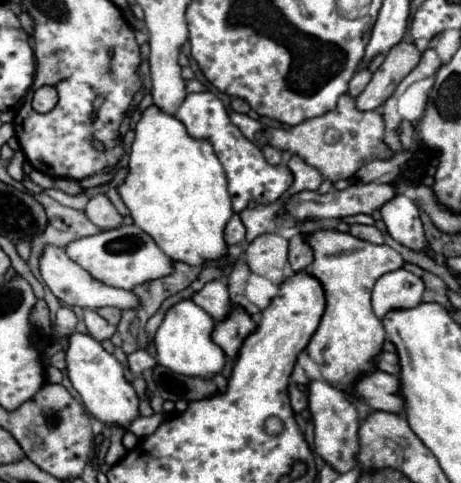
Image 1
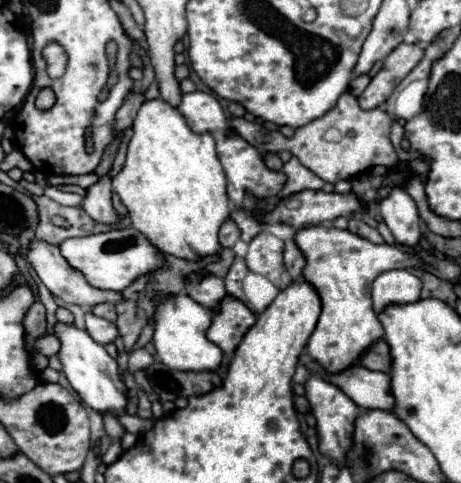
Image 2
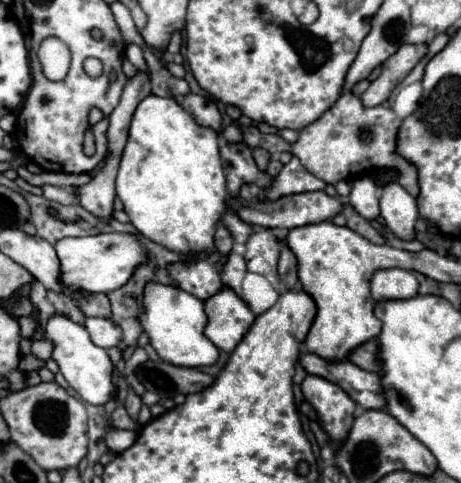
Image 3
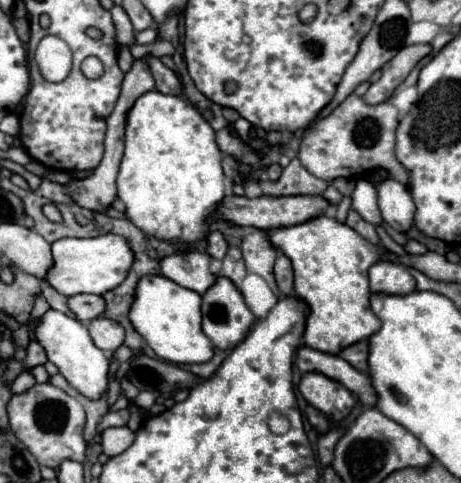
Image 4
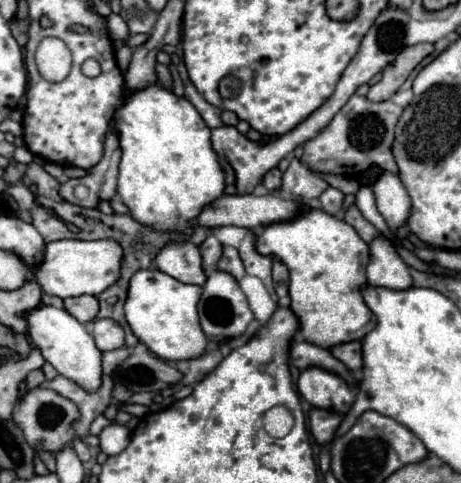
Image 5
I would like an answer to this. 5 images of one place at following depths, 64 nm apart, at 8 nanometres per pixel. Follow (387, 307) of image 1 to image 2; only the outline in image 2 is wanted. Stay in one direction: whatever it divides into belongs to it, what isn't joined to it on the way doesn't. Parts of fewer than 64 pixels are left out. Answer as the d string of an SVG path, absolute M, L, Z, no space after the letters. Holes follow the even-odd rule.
M388 270L372 284L374 312L382 312L388 304L410 304L420 298L422 282L408 270Z

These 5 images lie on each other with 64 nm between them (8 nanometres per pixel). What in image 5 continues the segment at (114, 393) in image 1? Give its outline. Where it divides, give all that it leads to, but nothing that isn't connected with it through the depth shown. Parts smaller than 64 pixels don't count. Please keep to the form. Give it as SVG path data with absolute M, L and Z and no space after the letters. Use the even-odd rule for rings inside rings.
M54 306L34 308L28 314L28 324L32 344L42 350L42 356L58 370L58 374L76 382L86 392L94 392L102 386L102 352L96 348L94 338L88 334L84 324L80 324L66 310Z

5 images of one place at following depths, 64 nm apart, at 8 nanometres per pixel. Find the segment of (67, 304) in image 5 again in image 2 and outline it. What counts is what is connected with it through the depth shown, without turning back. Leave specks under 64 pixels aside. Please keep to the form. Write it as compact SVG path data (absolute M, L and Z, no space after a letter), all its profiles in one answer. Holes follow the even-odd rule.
M98 304L92 308L92 312L100 318L106 318L108 322L114 322L116 320L116 312L114 312L114 306L112 304Z

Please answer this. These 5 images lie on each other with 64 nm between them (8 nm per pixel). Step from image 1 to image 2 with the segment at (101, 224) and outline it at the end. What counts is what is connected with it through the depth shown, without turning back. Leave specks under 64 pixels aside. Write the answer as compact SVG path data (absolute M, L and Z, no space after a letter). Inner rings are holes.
M102 176L98 184L88 188L82 208L100 224L120 224L120 218L112 208L112 180L108 176Z

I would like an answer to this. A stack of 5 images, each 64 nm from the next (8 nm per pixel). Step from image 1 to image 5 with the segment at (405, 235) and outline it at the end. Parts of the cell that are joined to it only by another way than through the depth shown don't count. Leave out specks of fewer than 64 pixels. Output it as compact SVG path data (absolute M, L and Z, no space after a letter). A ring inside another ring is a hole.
M384 172L378 182L372 186L374 194L376 194L376 204L378 204L378 212L384 216L386 224L396 230L400 226L406 224L410 210L412 210L412 202L410 196L406 192L406 188L402 186L400 178Z

